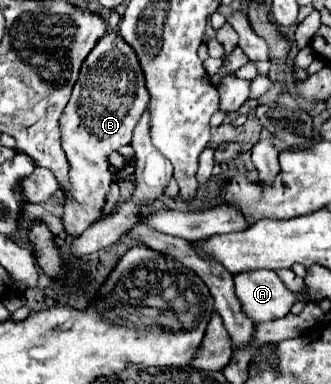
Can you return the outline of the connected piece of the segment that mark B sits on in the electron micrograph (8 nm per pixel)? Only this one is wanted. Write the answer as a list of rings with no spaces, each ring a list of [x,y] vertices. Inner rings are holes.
[[[107,30],[105,36],[97,40],[95,48],[85,58],[71,100],[65,106],[65,112],[61,114],[61,148],[67,154],[69,178],[71,178],[71,190],[69,190],[69,198],[65,200],[65,216],[63,216],[63,226],[67,234],[73,236],[83,234],[101,214],[105,196],[109,194],[109,188],[115,178],[115,174],[111,172],[109,154],[119,150],[121,146],[131,144],[133,128],[141,120],[147,106],[149,106],[149,90],[145,88],[145,76],[141,72],[137,54],[133,52],[133,48],[129,48],[129,44],[125,44],[125,40],[121,40],[121,36],[115,30]]]

